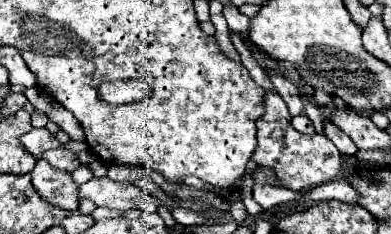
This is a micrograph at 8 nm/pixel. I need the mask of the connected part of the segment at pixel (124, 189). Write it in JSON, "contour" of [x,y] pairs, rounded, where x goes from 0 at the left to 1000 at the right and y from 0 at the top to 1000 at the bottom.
{"contour":[[[233,761],[223,786],[202,795],[202,846],[233,855],[243,880],[294,889],[294,897],[330,897],[355,889],[366,906],[396,906],[407,855],[381,838],[376,821],[355,812],[330,778],[289,778],[279,761]]]}

